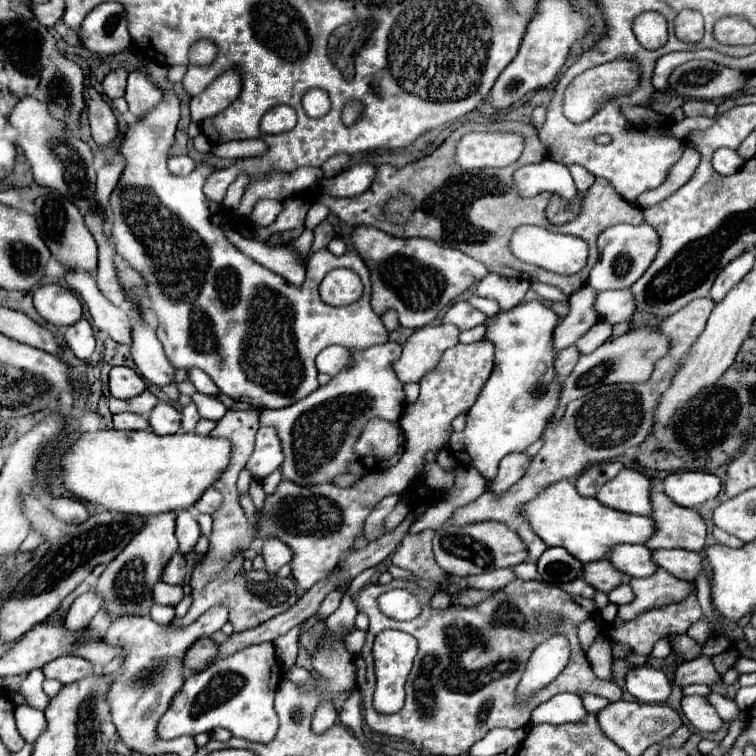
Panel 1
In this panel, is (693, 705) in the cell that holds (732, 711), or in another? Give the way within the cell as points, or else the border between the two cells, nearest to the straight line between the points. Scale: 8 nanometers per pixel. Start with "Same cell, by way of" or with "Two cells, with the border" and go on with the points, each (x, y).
Two cells, with the border (706, 696), (707, 701), (709, 701), (709, 703), (713, 705), (713, 707), (717, 710), (719, 717), (721, 717), (721, 719), (724, 722)

